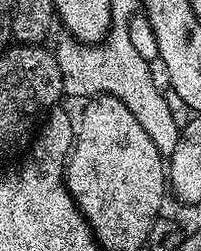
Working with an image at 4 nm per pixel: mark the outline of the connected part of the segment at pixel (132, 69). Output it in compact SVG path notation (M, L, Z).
M119 18L114 19L109 33L96 44L65 36L55 46L55 53L59 72L63 76L63 91L68 97L70 94L73 98L88 100L96 98L98 94L110 94L123 100L123 104L127 104L127 108L135 112L135 120L143 124L143 132L151 136L151 144L159 148L162 158L168 160L172 156L182 127L169 107L170 99L161 95L161 90L149 71L152 70L151 63L143 60L143 56L139 56L139 52L135 52L135 47L131 45L131 36L127 36L127 25L123 20L121 22Z

